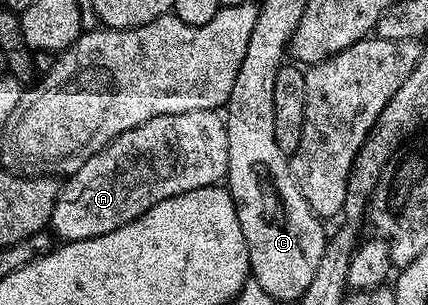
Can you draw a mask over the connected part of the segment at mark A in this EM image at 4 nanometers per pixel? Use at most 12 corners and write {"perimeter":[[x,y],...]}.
{"perimeter":[[219,110],[153,116],[59,187],[63,242],[222,183]]}

